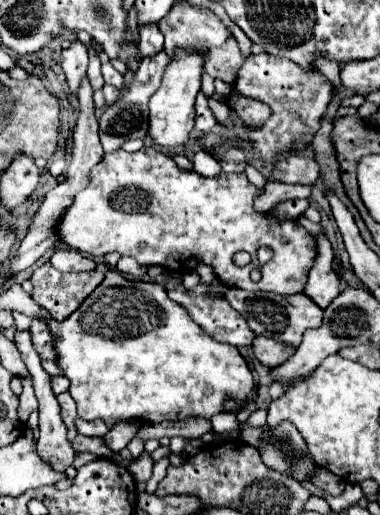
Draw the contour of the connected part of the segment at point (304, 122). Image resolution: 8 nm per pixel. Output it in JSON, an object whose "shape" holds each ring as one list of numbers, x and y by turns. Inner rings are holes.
{"shape":[[270,53,248,55,244,65,238,69,234,89,244,97,264,101,272,109,270,119,262,125,244,125,254,159,260,159,264,163,274,163,278,153,296,151,294,143,298,141,310,147,316,131,320,129,320,119,324,117,328,99,332,95,332,83,320,71,304,73,296,63,284,57,272,57]]}

